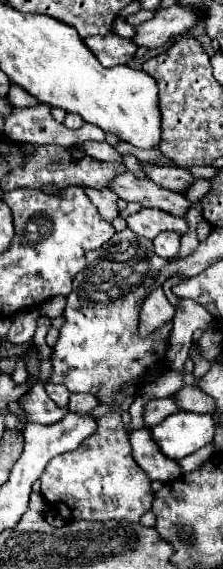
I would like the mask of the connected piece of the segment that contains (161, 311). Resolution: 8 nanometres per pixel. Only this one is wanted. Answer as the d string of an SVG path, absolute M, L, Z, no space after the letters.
M155 287L153 293L149 293L143 309L141 309L141 335L149 335L153 329L161 327L163 323L172 320L175 308L169 303L163 287Z

